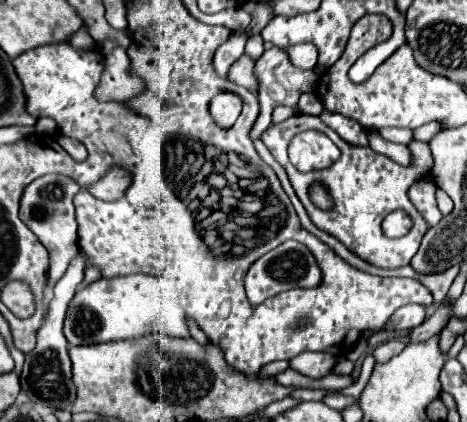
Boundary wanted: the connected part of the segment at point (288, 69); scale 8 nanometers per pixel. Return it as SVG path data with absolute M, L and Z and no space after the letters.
M270 48L262 54L262 58L256 60L256 76L260 80L260 88L258 88L258 98L260 98L260 114L258 120L254 122L254 128L250 130L252 140L260 140L260 134L272 124L270 116L272 116L272 108L274 106L292 106L296 108L298 98L302 92L314 92L316 90L316 82L318 82L318 74L316 72L306 72L300 68L294 68L294 64L290 64L290 58L286 56L284 48Z

